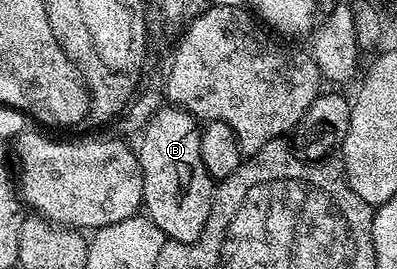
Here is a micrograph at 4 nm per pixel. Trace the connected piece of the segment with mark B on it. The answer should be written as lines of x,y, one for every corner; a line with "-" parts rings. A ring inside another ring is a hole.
161,107
148,124
143,126
144,138
138,144
138,156
144,180
143,208
149,221
153,221
170,241
180,241
184,245
194,243
206,227
206,219
212,210
214,178
206,171
200,158
200,134
197,118
184,109

